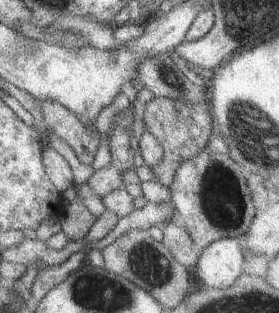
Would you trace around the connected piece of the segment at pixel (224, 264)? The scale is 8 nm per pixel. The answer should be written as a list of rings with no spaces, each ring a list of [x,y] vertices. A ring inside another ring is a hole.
[[[236,238],[215,240],[200,251],[194,274],[202,280],[202,286],[225,289],[231,287],[244,273],[242,246]]]

